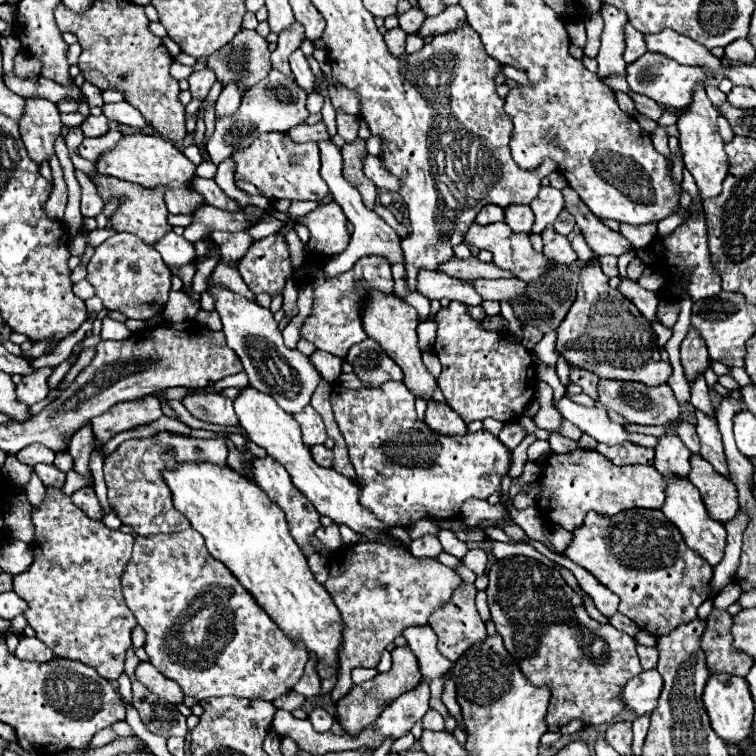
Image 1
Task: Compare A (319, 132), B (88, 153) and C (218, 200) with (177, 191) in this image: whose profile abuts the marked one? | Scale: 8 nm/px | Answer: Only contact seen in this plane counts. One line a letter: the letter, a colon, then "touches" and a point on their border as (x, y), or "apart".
A: apart
B: touches (107, 149)
C: touches (195, 191)

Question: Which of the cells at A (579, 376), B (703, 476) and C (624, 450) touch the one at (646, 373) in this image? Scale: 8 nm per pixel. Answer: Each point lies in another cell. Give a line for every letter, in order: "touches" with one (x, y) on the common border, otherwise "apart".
A: touches (588, 371)
B: apart
C: apart

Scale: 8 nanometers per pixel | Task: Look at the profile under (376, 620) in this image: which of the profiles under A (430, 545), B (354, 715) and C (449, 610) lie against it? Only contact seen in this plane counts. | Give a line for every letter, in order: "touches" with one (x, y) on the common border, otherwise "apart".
A: touches (418, 557)
B: touches (344, 694)
C: touches (444, 602)

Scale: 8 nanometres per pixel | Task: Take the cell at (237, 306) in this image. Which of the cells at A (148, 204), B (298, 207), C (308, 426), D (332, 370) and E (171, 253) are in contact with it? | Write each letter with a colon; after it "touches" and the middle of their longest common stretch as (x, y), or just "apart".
A: apart
B: apart
C: touches (301, 409)
D: touches (315, 368)
E: apart

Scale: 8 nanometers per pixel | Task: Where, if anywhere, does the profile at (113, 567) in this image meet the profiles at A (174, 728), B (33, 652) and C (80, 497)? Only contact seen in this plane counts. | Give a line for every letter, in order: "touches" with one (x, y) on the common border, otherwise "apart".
A: touches (125, 659)
B: touches (46, 645)
C: touches (83, 511)

